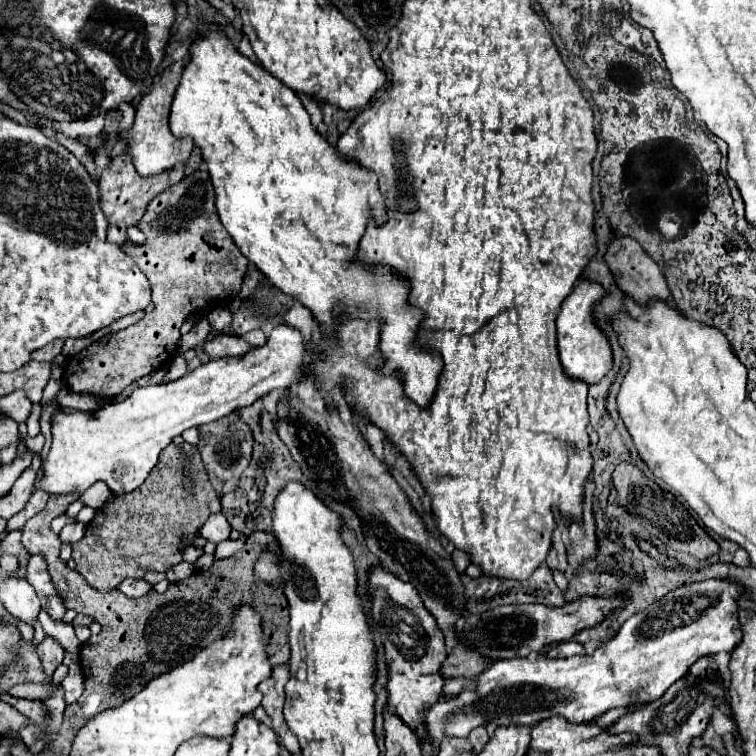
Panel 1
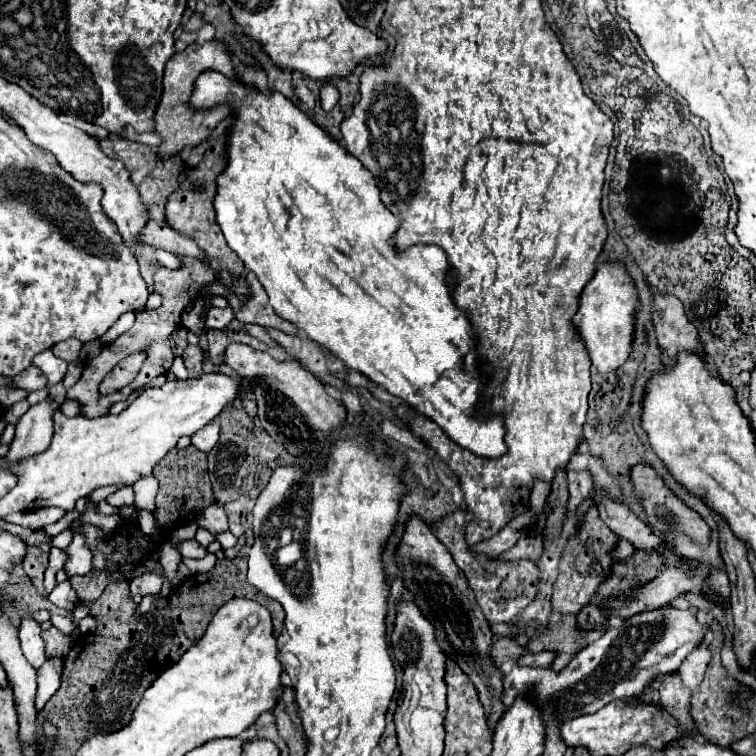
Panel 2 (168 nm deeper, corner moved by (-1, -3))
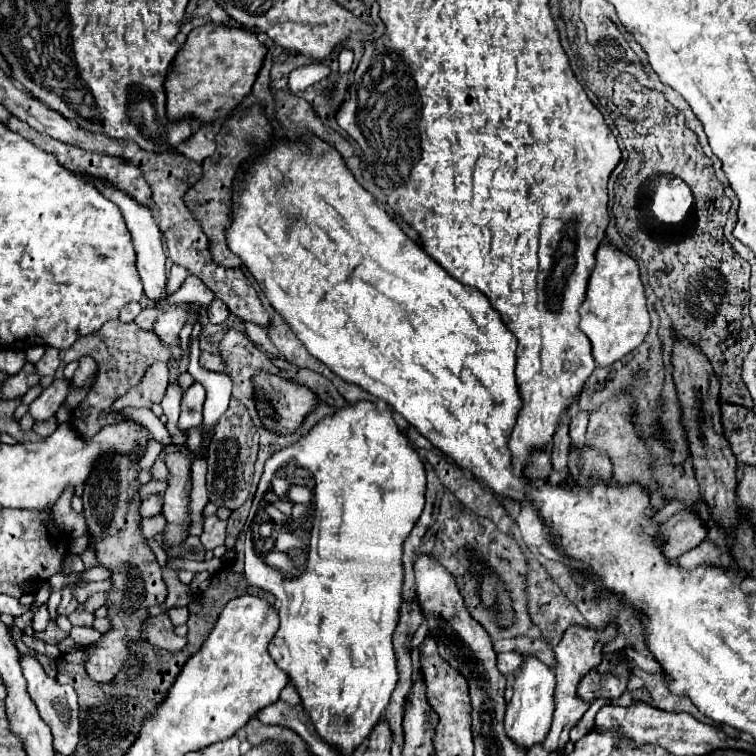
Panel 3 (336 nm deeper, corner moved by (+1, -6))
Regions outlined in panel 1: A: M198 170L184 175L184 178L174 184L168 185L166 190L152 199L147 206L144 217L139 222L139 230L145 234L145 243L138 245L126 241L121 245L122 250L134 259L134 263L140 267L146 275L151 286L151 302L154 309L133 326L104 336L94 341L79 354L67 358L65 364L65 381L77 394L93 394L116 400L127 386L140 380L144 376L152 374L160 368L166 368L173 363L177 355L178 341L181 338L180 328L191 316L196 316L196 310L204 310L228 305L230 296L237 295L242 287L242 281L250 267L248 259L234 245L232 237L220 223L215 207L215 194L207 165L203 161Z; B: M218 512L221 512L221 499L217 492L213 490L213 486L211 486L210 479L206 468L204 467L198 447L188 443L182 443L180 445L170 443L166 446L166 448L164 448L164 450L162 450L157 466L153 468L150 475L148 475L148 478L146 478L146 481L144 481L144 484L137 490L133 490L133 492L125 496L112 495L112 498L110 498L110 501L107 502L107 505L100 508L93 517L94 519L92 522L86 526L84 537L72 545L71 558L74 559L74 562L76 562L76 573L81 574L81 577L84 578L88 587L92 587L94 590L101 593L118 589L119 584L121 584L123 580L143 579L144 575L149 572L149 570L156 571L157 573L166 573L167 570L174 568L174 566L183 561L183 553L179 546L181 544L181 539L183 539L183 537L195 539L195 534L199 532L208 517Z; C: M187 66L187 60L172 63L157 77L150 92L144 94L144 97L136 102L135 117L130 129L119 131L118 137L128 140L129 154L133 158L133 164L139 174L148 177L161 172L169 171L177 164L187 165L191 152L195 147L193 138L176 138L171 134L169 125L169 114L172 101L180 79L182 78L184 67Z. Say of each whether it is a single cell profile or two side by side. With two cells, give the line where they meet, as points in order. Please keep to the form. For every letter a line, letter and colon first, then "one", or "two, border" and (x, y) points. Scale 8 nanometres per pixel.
A: one
B: one
C: one

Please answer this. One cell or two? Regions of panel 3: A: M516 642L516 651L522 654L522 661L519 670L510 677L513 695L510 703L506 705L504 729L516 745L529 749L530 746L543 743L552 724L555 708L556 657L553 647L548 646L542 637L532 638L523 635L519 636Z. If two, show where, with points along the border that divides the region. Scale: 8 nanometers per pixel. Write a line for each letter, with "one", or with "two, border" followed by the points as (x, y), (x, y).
A: two, border (522, 655), (532, 654), (553, 669)

